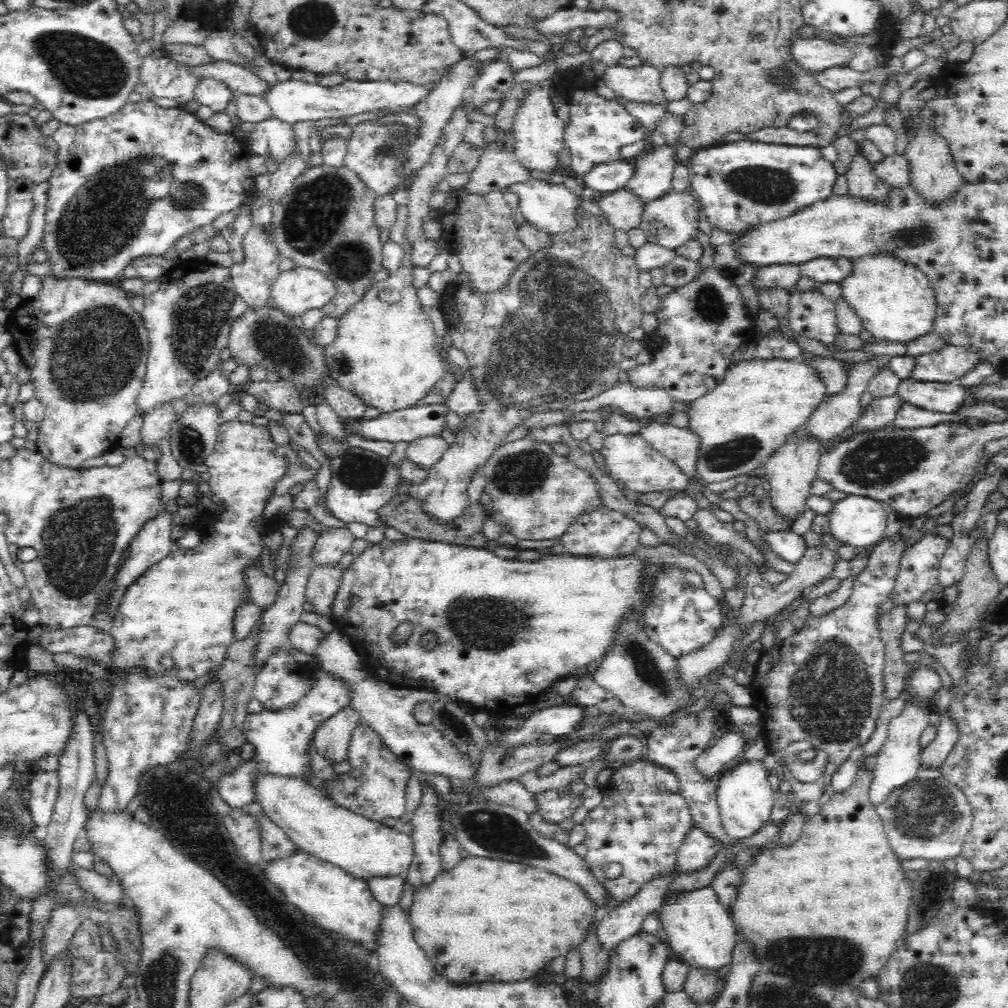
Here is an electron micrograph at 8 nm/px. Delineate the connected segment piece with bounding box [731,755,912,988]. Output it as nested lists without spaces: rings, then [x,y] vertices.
[[[874,755],[866,758],[860,768],[856,768],[854,782],[846,790],[832,794],[830,800],[822,806],[818,814],[806,816],[798,842],[794,842],[794,845],[790,848],[782,848],[782,846],[776,848],[772,845],[761,848],[753,863],[745,868],[743,885],[740,887],[737,899],[733,902],[731,917],[737,930],[737,936],[743,936],[745,940],[751,942],[754,954],[761,964],[762,972],[768,971],[785,977],[790,976],[790,978],[796,978],[796,980],[804,980],[809,985],[828,986],[830,988],[858,987],[862,981],[872,979],[879,973],[879,970],[886,964],[888,958],[895,953],[898,944],[905,936],[909,922],[908,906],[912,904],[912,884],[904,876],[900,860],[896,858],[896,854],[890,848],[883,822],[878,817],[875,806],[869,799],[868,788],[872,782],[871,772],[874,766],[872,758],[874,758]]]

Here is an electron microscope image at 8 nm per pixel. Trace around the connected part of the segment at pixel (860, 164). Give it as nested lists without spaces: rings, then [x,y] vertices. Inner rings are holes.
[[[858,152],[845,174],[847,178],[848,194],[863,198],[886,198],[888,184],[878,178],[874,164],[870,163],[862,152]]]

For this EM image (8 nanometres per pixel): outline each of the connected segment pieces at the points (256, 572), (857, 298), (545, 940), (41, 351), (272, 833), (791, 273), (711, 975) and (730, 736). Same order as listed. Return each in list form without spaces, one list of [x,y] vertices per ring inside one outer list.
[[[248,568],[246,572],[246,585],[250,589],[251,605],[264,612],[278,602],[280,590],[273,578],[268,578],[259,568]]]
[[[864,256],[853,261],[848,277],[839,282],[841,296],[860,317],[874,341],[906,344],[933,329],[937,300],[930,279],[917,267],[896,257]]]
[[[464,857],[460,859],[460,864],[456,868],[452,868],[450,872],[440,871],[432,885],[428,885],[425,889],[420,889],[413,894],[413,903],[409,908],[409,921],[413,930],[413,937],[425,952],[425,955],[434,965],[434,970],[439,977],[444,977],[450,984],[476,984],[476,982],[486,982],[490,978],[490,982],[516,982],[516,980],[528,980],[532,978],[536,972],[546,970],[548,964],[556,958],[556,956],[564,956],[568,950],[579,948],[582,941],[600,925],[601,918],[606,914],[607,909],[600,910],[597,902],[586,894],[586,891],[578,886],[577,883],[570,882],[570,879],[562,878],[561,875],[552,874],[544,869],[537,869],[532,866],[520,864],[517,862],[500,862],[500,860],[492,860],[484,857]]]
[[[42,275],[41,289],[32,300],[22,302],[13,309],[7,318],[8,332],[12,335],[13,345],[17,347],[23,367],[30,373],[29,381],[34,387],[35,397],[45,406],[45,416],[39,426],[37,436],[38,452],[51,464],[68,469],[81,468],[81,464],[93,457],[102,456],[106,452],[118,447],[120,432],[131,418],[136,416],[136,398],[142,388],[143,378],[147,372],[147,356],[149,354],[149,338],[141,316],[130,306],[130,294],[115,284],[86,279],[54,279]]]
[[[266,815],[259,816],[261,822],[261,840],[262,849],[260,857],[264,864],[270,864],[272,861],[278,861],[291,857],[297,853],[296,846],[288,838],[282,827],[274,824],[272,819]]]
[[[783,264],[759,267],[753,285],[757,291],[758,286],[766,288],[782,288],[790,290],[800,280],[801,265]]]
[[[690,967],[683,990],[688,993],[692,1002],[697,1005],[706,1004],[716,998],[717,971],[710,968]]]
[[[737,729],[724,733],[722,737],[716,737],[710,746],[695,758],[695,768],[707,778],[718,777],[724,764],[728,764],[744,750],[745,739]]]

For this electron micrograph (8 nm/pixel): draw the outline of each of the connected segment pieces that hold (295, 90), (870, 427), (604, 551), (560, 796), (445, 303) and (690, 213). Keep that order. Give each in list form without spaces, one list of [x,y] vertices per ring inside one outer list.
[[[442,78],[434,83],[410,83],[410,80],[398,79],[395,83],[386,79],[384,81],[347,81],[333,87],[324,87],[319,83],[307,84],[293,79],[286,82],[277,82],[272,86],[270,94],[266,94],[266,102],[270,104],[272,115],[281,122],[294,124],[294,122],[319,121],[328,118],[346,119],[354,115],[374,110],[394,110],[394,108],[409,108],[413,111],[424,98],[430,96],[432,90],[438,88]]]
[[[899,394],[886,397],[873,397],[869,402],[869,406],[866,410],[860,412],[858,420],[852,424],[852,426],[846,428],[842,434],[838,435],[830,441],[826,441],[820,444],[820,458],[824,453],[827,453],[830,449],[833,449],[840,441],[845,441],[851,436],[877,431],[886,428],[886,424],[890,424],[896,418],[899,406],[903,402],[902,397]]]
[[[602,503],[595,506],[586,506],[582,514],[566,528],[561,536],[561,544],[564,544],[566,552],[572,555],[598,556],[600,559],[612,559],[615,556],[630,555],[640,546],[639,534],[642,531],[640,524],[622,512],[611,510]]]
[[[546,790],[534,795],[536,810],[544,820],[560,823],[573,816],[576,808],[583,806],[582,795],[566,794],[562,790]]]
[[[583,206],[578,207],[578,228],[565,233],[558,233],[552,235],[551,245],[540,252],[533,253],[529,256],[528,261],[524,261],[518,269],[514,271],[510,280],[501,288],[497,293],[490,293],[486,296],[481,296],[478,293],[470,292],[470,285],[467,284],[466,276],[462,276],[462,273],[458,274],[452,279],[452,282],[446,286],[441,295],[439,308],[441,314],[447,323],[447,330],[452,340],[452,345],[461,350],[468,360],[468,375],[473,378],[473,385],[478,393],[480,404],[482,404],[482,410],[475,412],[472,416],[466,417],[463,420],[463,425],[459,431],[454,432],[456,435],[456,442],[446,449],[446,452],[442,455],[442,458],[438,460],[432,468],[427,471],[427,476],[423,482],[415,488],[415,500],[420,505],[420,510],[426,513],[426,516],[430,517],[433,522],[437,522],[439,526],[445,526],[448,528],[448,524],[456,522],[457,518],[468,508],[469,499],[466,488],[470,484],[472,477],[478,472],[479,468],[490,458],[490,455],[502,444],[518,426],[518,422],[522,422],[524,418],[532,416],[534,412],[550,412],[562,410],[564,406],[572,404],[572,402],[580,402],[582,400],[590,400],[599,394],[605,393],[606,390],[610,390],[613,386],[616,386],[618,382],[618,374],[620,374],[620,364],[623,357],[623,346],[625,340],[629,338],[627,336],[630,330],[638,328],[640,322],[642,322],[642,309],[641,300],[645,295],[646,288],[642,287],[638,283],[638,267],[634,262],[634,258],[627,257],[622,253],[621,248],[616,248],[614,242],[614,228],[605,220],[604,217],[592,214],[590,209],[586,209]]]
[[[670,190],[662,198],[658,198],[657,201],[650,201],[648,205],[643,207],[639,228],[646,233],[648,243],[654,243],[664,249],[675,251],[698,234],[698,216],[701,207],[700,202],[696,201],[688,191],[678,193]]]

